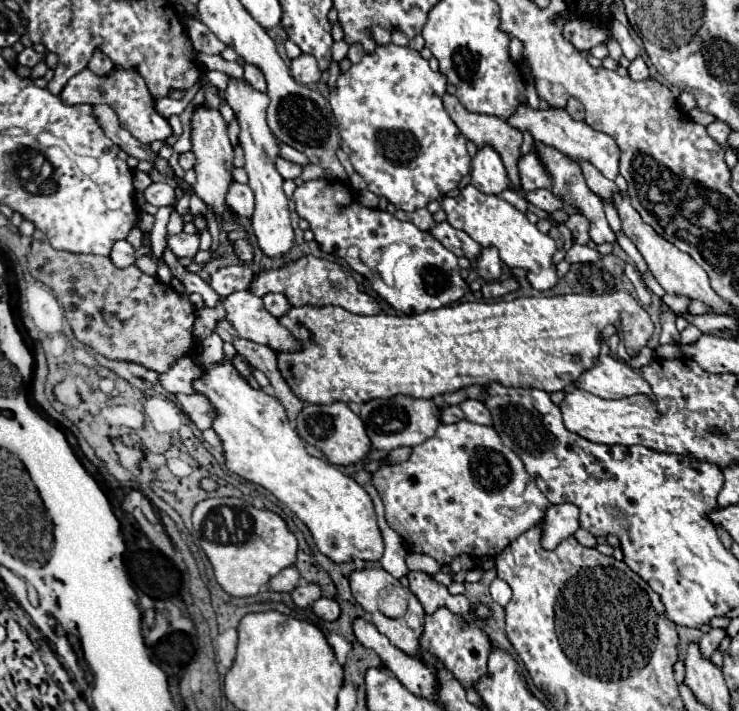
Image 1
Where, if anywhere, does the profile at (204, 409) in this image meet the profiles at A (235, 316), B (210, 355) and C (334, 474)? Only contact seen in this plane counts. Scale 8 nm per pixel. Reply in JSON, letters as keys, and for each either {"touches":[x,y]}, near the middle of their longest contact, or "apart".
{"A":"apart","B":"apart","C":{"touches":[211,406]}}

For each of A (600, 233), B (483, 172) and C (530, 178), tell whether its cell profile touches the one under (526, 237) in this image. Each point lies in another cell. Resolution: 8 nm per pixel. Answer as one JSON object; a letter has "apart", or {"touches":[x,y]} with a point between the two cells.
{"A":"apart","B":{"touches":[483,192]},"C":"apart"}

